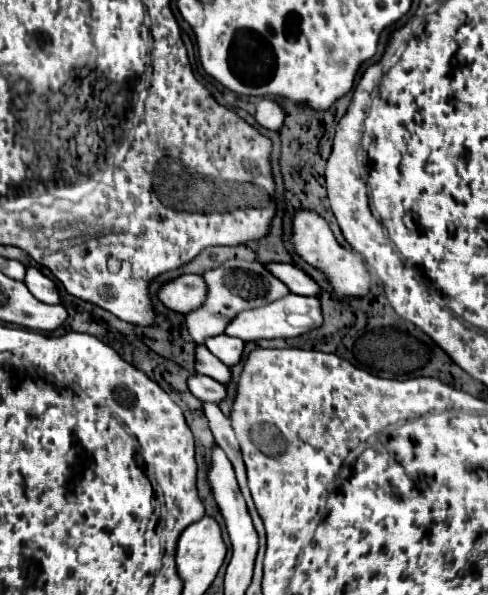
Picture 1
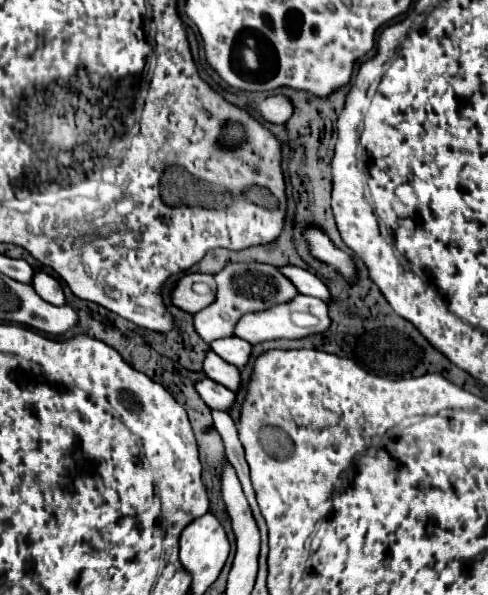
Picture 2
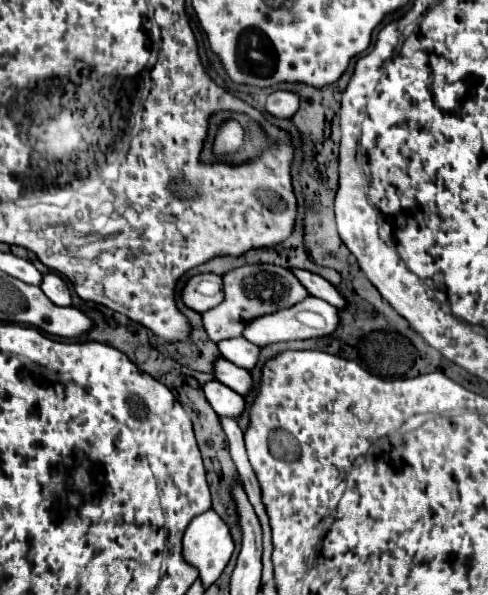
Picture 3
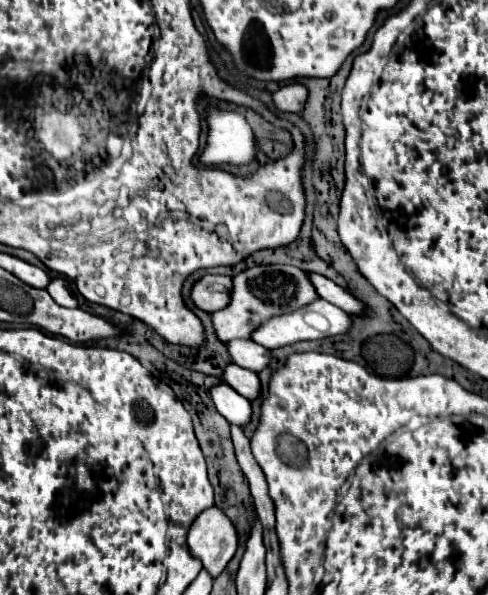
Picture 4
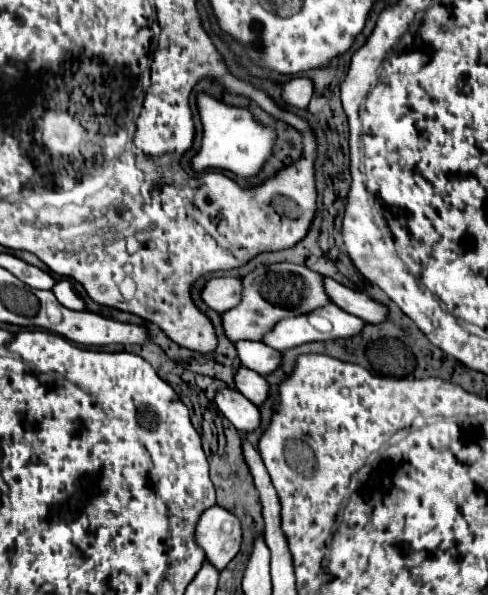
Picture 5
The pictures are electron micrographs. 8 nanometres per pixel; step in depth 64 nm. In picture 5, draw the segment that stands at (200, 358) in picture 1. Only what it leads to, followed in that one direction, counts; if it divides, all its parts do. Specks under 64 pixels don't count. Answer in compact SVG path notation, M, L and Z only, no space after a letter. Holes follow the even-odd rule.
M240 366L234 372L234 384L236 390L240 390L240 394L244 394L256 406L260 406L268 398L268 382L248 368Z

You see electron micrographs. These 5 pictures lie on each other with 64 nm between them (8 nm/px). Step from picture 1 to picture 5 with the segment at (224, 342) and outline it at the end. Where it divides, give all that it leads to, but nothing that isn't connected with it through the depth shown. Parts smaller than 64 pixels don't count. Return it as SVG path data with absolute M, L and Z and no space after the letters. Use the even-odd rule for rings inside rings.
M236 342L236 354L238 360L244 368L250 368L262 376L274 372L280 362L282 362L282 354L278 350L272 350L270 346L266 346L264 342Z

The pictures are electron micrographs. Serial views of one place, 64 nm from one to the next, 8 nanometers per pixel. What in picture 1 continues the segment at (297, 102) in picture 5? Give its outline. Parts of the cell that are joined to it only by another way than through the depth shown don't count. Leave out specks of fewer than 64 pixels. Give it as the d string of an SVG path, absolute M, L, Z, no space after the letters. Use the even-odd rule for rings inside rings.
M260 100L256 106L256 122L266 130L280 130L284 122L284 110L272 100Z

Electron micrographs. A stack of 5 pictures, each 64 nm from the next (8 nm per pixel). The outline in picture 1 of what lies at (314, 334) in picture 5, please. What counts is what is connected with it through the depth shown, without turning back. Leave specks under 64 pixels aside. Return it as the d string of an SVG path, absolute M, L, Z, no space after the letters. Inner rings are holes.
M288 294L282 300L276 300L264 308L252 308L252 310L244 310L236 314L236 318L232 318L226 324L224 332L228 336L236 336L248 342L248 340L260 340L260 338L296 338L312 328L318 328L320 324L322 324L322 312L320 312L318 298Z

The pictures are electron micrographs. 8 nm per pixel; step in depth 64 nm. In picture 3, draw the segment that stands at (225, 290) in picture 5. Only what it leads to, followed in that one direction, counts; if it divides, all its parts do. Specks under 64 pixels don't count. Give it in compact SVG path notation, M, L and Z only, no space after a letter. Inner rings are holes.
M196 274L186 280L182 302L196 310L206 312L222 302L222 278L216 274Z

